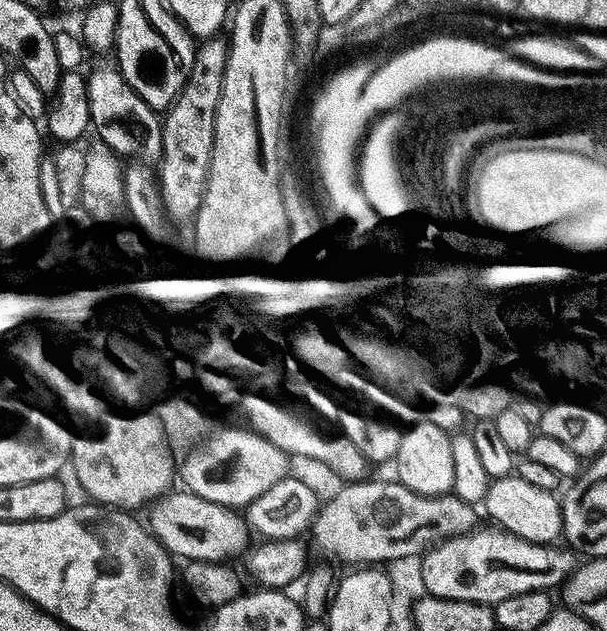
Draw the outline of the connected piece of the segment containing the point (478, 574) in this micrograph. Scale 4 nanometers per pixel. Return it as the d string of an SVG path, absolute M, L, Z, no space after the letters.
M479 527L473 533L435 544L422 557L429 596L493 607L515 595L554 591L557 585L565 586L579 568L579 558L569 548L533 545L505 529L489 528Z

